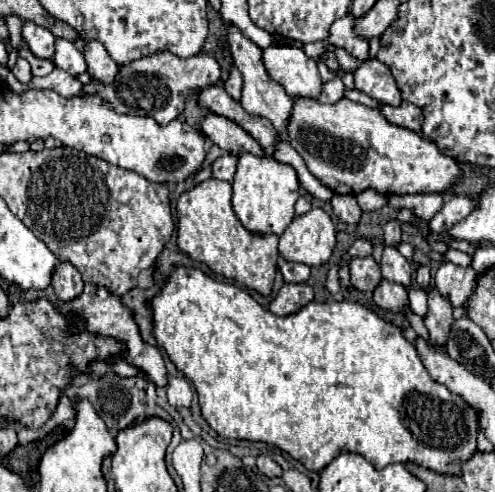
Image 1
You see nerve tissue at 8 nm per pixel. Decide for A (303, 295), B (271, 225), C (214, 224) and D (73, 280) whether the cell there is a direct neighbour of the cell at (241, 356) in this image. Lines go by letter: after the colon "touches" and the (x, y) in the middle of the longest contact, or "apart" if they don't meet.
A: touches (288, 313)
B: apart
C: touches (236, 283)
D: apart

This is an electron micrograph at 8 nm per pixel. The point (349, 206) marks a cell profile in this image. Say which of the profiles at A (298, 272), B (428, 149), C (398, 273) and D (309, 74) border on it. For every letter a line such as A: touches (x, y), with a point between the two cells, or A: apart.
A: apart
B: touches (344, 194)
C: apart
D: apart

